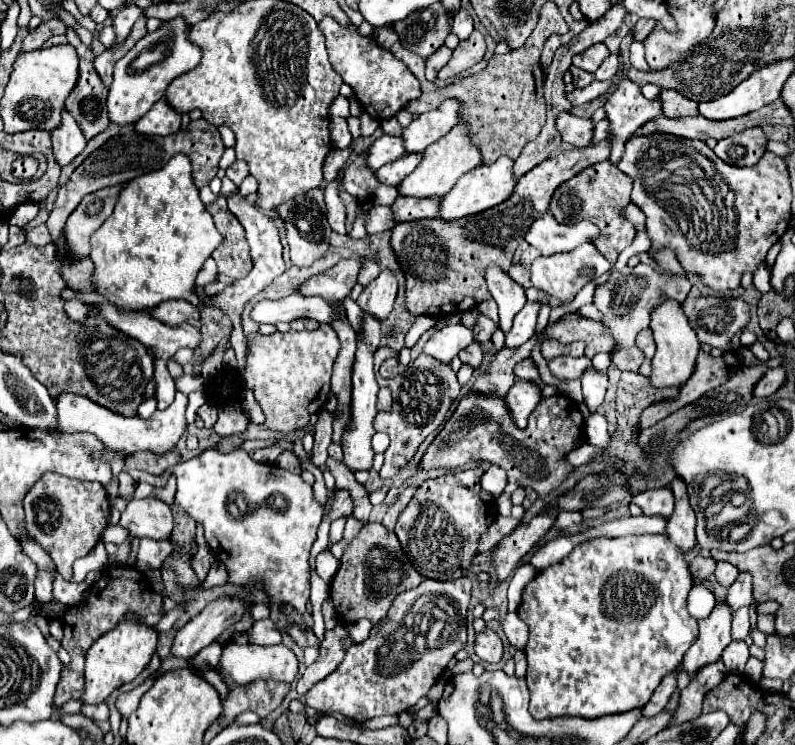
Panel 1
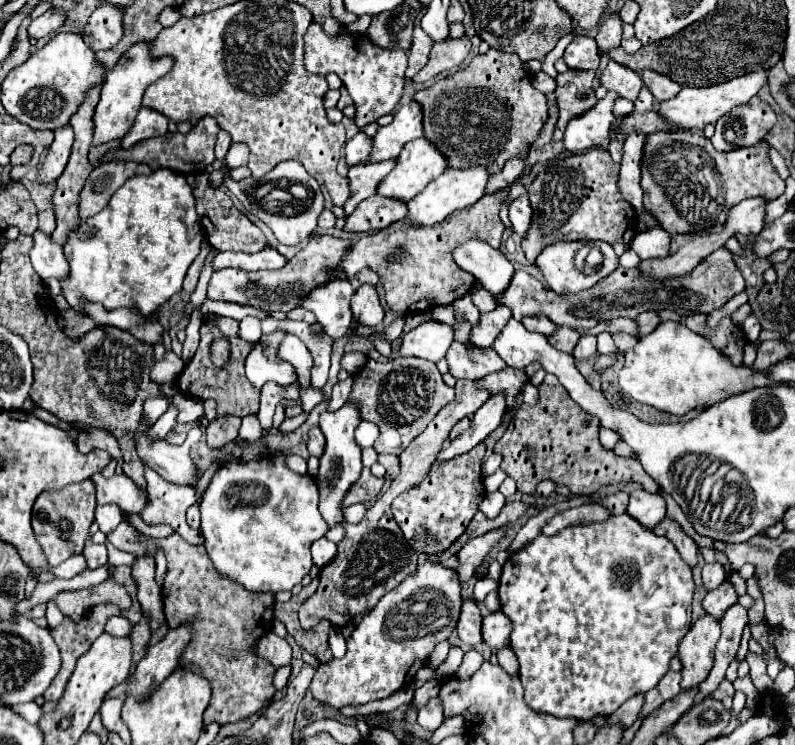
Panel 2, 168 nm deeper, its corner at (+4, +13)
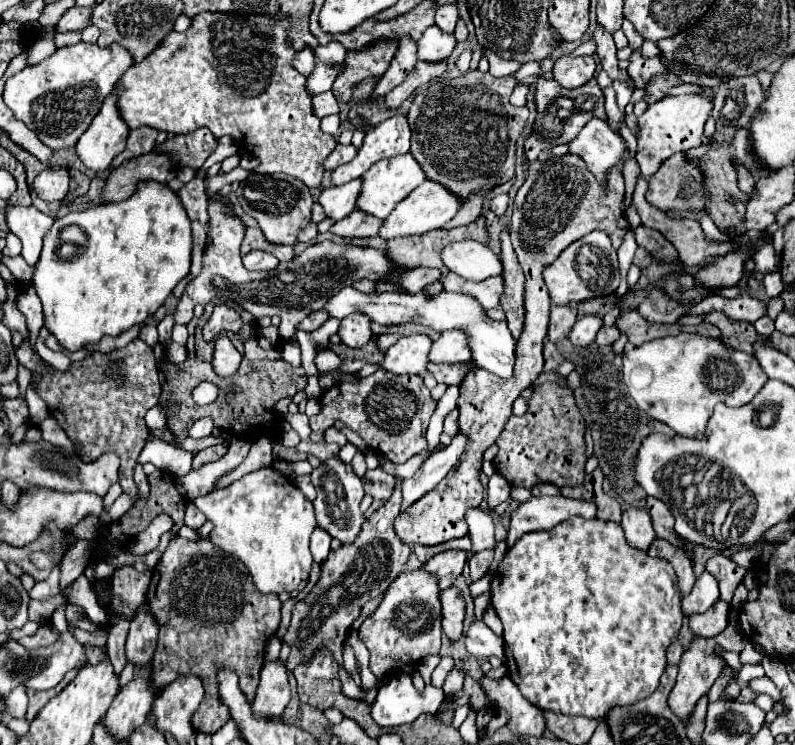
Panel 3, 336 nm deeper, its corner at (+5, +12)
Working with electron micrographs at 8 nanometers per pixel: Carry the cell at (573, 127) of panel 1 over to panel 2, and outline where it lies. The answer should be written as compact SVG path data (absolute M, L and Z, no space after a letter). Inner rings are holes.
M607 92L607 96L599 100L599 104L591 112L585 112L583 116L571 120L563 136L563 146L567 152L579 154L591 148L607 150L609 130L615 122L613 104L617 98L621 98L617 92Z

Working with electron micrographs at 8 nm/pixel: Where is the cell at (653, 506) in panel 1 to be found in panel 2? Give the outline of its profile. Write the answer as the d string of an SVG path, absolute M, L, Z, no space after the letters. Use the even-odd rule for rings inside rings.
M643 488L633 490L627 514L645 528L655 528L665 518L665 500L659 494L649 494Z

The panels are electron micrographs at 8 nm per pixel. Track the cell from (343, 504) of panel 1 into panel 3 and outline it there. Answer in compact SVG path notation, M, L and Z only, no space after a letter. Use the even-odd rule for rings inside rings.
M382 467L366 471L366 475L362 477L362 481L364 481L364 491L368 495L372 495L372 499L376 499L376 501L390 499L392 489L396 485L396 479L392 475L388 475L388 473L384 473Z

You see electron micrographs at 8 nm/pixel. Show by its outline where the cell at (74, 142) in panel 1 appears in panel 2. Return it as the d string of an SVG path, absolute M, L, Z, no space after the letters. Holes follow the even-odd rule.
M71 126L61 128L59 132L55 132L55 140L49 146L47 158L37 168L39 170L39 174L37 174L37 182L39 184L55 182L61 176L61 172L65 170L67 160L69 160L71 144L73 144L73 130L71 130Z

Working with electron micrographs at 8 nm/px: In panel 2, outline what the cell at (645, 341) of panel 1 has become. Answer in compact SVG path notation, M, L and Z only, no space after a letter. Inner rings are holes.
M641 312L637 316L637 322L639 322L639 336L645 336L661 324L661 318L657 312Z

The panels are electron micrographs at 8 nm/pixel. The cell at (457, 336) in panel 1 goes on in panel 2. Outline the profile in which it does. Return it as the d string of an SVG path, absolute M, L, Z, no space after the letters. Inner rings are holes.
M423 322L403 336L399 354L439 362L441 358L445 358L451 342L453 342L451 326L441 322Z

